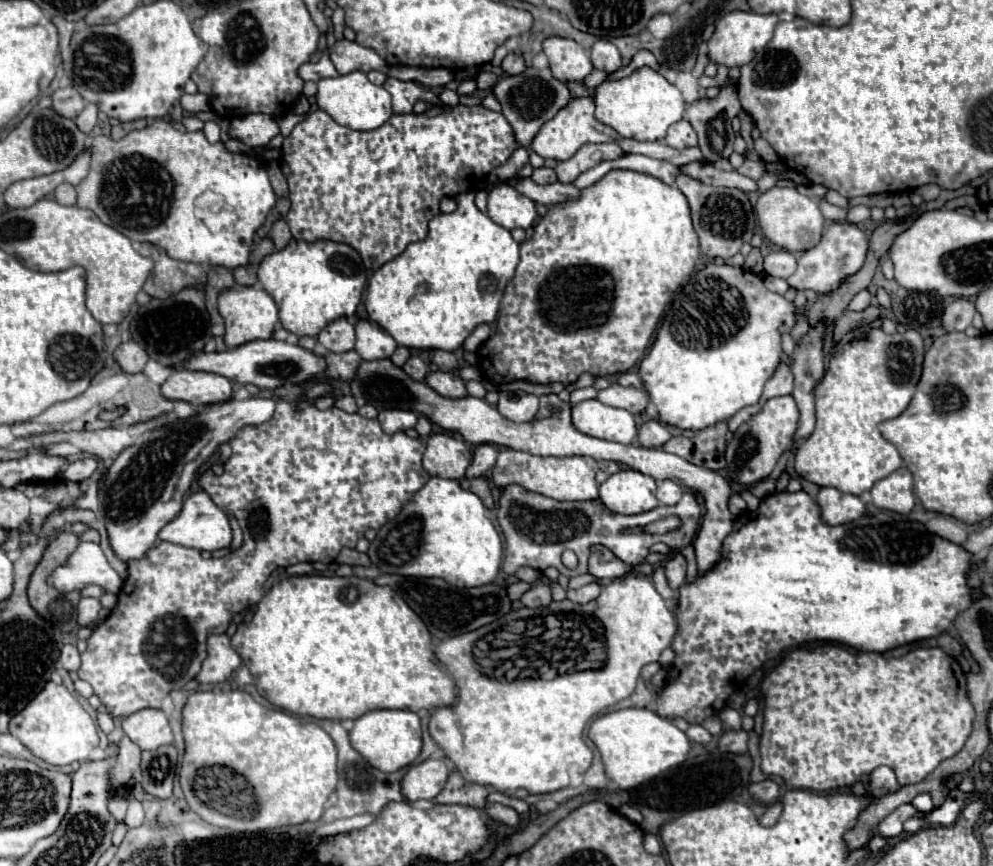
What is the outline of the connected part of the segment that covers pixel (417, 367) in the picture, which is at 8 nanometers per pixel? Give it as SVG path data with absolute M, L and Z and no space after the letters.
M410 357L410 359L402 365L402 369L404 369L412 379L418 379L418 381L424 381L424 377L426 377L426 373L428 373L428 365L426 365L420 357Z

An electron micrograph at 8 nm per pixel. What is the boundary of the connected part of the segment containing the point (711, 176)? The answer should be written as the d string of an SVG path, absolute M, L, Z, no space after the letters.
M686 163L678 169L678 173L688 175L704 185L714 185L714 187L736 187L740 191L756 191L756 181L738 175L736 171L720 171L708 163Z

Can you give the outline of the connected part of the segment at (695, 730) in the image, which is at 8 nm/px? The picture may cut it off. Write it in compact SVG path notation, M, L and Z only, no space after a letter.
M690 725L690 729L686 731L686 735L688 735L688 739L690 741L694 741L694 743L708 743L710 739L712 739L712 735L702 727L702 725Z

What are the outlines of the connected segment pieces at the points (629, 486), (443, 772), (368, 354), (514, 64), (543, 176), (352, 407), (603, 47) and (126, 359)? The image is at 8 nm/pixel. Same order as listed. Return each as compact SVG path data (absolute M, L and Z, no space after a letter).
M624 469L610 475L600 485L600 501L614 513L636 515L658 505L656 481L634 469Z
M426 759L418 765L412 765L402 777L402 795L406 801L434 799L446 785L450 769L446 761Z
M358 321L356 323L356 347L354 351L366 359L366 361L374 361L374 359L386 359L392 357L394 349L396 349L396 341L378 325L374 325L372 321Z
M508 53L508 55L504 57L504 61L502 61L500 67L502 67L508 75L518 75L518 73L522 73L522 71L526 69L524 59L522 59L520 55L516 55L516 53Z
M548 167L534 169L532 179L534 179L536 183L556 183L556 181L558 181L558 177L554 175L554 169L548 169Z
M344 395L335 400L335 407L346 411L347 413L358 412L358 405L352 395Z
M600 39L592 45L590 59L592 59L592 65L596 69L608 71L608 73L614 73L622 67L622 59L620 59L618 49L610 41L604 41L604 39Z
M126 341L126 343L118 345L118 349L114 351L114 359L122 371L140 373L148 361L148 355L142 347L138 347L138 343Z

